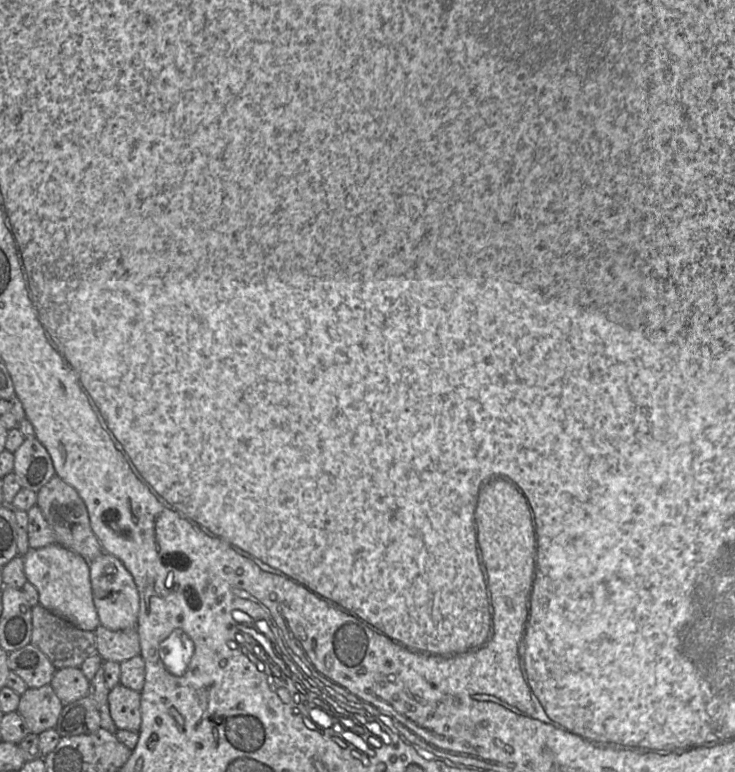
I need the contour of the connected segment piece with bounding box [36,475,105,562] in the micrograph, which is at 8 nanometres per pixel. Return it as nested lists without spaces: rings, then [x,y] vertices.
[[[55,475],[37,492],[36,505],[55,534],[59,545],[79,554],[89,562],[105,552],[91,528],[84,501],[78,492],[61,478]]]

